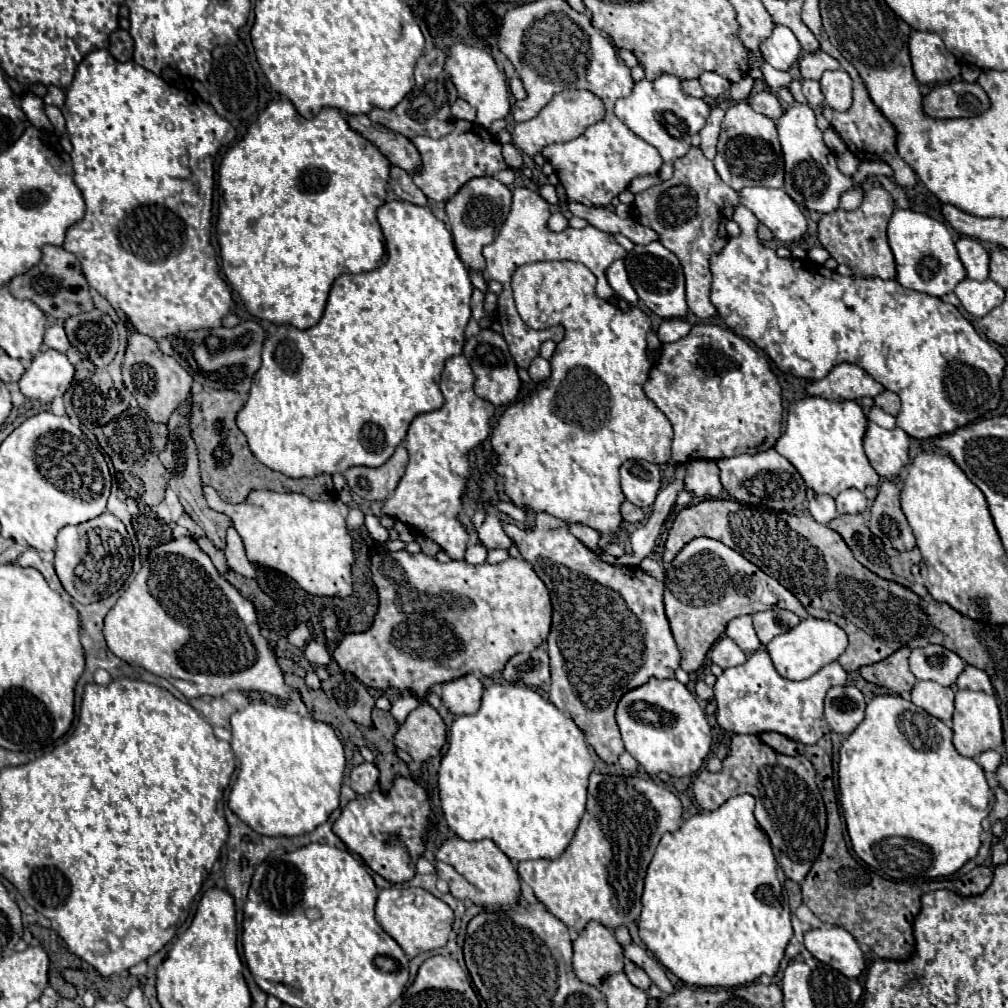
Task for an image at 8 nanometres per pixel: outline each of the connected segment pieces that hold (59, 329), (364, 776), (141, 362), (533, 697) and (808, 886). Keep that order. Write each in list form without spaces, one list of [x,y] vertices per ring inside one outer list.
[[[52,323],[46,333],[44,333],[44,345],[50,347],[50,349],[56,349],[56,351],[66,351],[70,347],[68,343],[68,337],[66,337],[66,331],[60,323]]]
[[[362,763],[350,773],[350,787],[358,795],[368,795],[378,785],[378,769],[372,763]]]
[[[130,333],[128,337],[128,349],[124,357],[122,375],[124,375],[124,383],[128,391],[132,391],[138,405],[148,413],[148,417],[154,423],[168,423],[172,411],[190,397],[192,383],[194,383],[190,373],[184,371],[184,367],[176,363],[176,359],[164,355],[156,347],[156,341],[152,337],[146,337],[142,333]]]
[[[494,683],[484,689],[482,695],[482,707],[474,715],[462,715],[456,717],[450,727],[450,745],[446,755],[442,757],[440,771],[438,771],[438,789],[440,789],[440,805],[444,811],[444,819],[448,827],[462,837],[464,841],[480,841],[480,839],[492,839],[498,849],[502,849],[510,859],[514,861],[526,861],[526,859],[558,859],[568,843],[572,841],[576,827],[586,811],[586,793],[588,793],[588,777],[594,769],[594,761],[588,749],[588,743],[584,739],[584,733],[576,727],[576,723],[564,715],[556,705],[546,701],[542,695],[538,695],[534,689],[524,685],[512,685],[512,683]]]
[[[772,731],[762,733],[760,739],[778,753],[804,755],[808,761],[812,761],[816,769],[818,787],[820,787],[826,813],[828,813],[828,827],[826,827],[822,853],[818,855],[818,861],[812,865],[810,873],[802,881],[802,899],[804,899],[804,905],[808,905],[808,909],[822,923],[844,927],[846,931],[852,933],[852,937],[858,943],[868,945],[882,959],[902,961],[902,959],[910,959],[914,953],[914,945],[916,945],[914,919],[920,913],[920,897],[926,891],[950,889],[960,895],[980,895],[992,883],[992,871],[986,865],[978,865],[970,873],[956,877],[956,879],[936,879],[936,881],[928,881],[922,885],[908,885],[908,883],[900,883],[894,879],[884,879],[872,873],[870,869],[862,869],[862,863],[856,861],[848,853],[848,847],[842,837],[842,823],[840,823],[836,791],[832,783],[832,771],[834,771],[832,769],[832,741],[824,737],[814,745],[804,745],[782,733],[772,733]]]

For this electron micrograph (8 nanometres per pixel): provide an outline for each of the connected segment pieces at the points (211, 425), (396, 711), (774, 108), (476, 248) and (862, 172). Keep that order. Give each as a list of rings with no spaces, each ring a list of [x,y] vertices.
[[[204,389],[200,393],[192,395],[192,411],[190,411],[190,433],[198,449],[198,461],[200,461],[200,473],[202,481],[212,485],[222,501],[226,503],[242,503],[246,495],[254,489],[278,489],[278,483],[282,485],[282,491],[294,491],[300,493],[300,479],[288,479],[280,473],[268,471],[264,465],[260,465],[258,459],[248,449],[244,433],[236,427],[236,411],[244,405],[244,397],[236,391],[216,391],[216,389]]]
[[[412,695],[400,697],[398,701],[392,703],[392,707],[390,707],[390,715],[392,715],[398,723],[402,723],[402,721],[408,717],[408,713],[410,713],[416,705],[418,705],[418,701],[416,701]]]
[[[766,89],[750,95],[748,103],[750,103],[750,107],[752,107],[754,111],[760,111],[762,115],[768,115],[770,119],[778,119],[778,117],[782,115],[782,107],[780,107],[780,103],[778,103],[778,97],[776,97],[774,93],[766,91]]]
[[[488,177],[488,179],[470,179],[448,203],[446,203],[446,213],[448,213],[448,227],[452,231],[454,247],[458,251],[460,261],[476,273],[484,273],[486,269],[486,259],[482,255],[484,245],[492,243],[496,239],[496,231],[502,229],[504,219],[508,217],[512,205],[512,193],[508,187],[504,187],[498,179]]]
[[[862,161],[860,167],[858,167],[858,171],[854,173],[856,185],[860,187],[860,185],[862,185],[862,179],[868,177],[868,175],[884,175],[884,177],[890,179],[892,169],[890,169],[886,163],[882,163],[882,161]]]

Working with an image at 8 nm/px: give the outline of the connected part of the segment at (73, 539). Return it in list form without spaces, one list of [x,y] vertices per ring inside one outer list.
[[[104,513],[80,525],[66,525],[60,529],[56,541],[56,575],[64,589],[82,605],[110,597],[132,573],[134,547],[124,523],[112,513]]]

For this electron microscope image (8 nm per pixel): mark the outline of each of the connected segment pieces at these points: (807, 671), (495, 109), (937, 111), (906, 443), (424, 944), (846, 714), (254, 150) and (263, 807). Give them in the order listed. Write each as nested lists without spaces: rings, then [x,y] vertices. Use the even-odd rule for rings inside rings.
[[[806,617],[792,631],[772,639],[772,643],[766,645],[766,651],[770,653],[772,663],[776,671],[780,671],[780,675],[784,675],[786,679],[802,681],[818,673],[824,665],[836,661],[846,651],[846,647],[848,647],[848,635],[836,623],[830,623],[826,619]]]
[[[456,43],[450,51],[448,51],[448,63],[444,67],[450,75],[450,79],[454,81],[456,89],[458,89],[458,97],[468,101],[472,107],[476,107],[478,115],[474,119],[476,125],[482,127],[490,127],[492,121],[496,119],[504,119],[510,111],[510,99],[508,99],[508,85],[506,85],[506,75],[498,69],[496,61],[482,49],[478,47],[470,47],[464,43]]]
[[[952,81],[936,85],[922,99],[922,109],[934,119],[974,117],[988,111],[990,99],[978,83]]]
[[[868,423],[864,435],[864,451],[870,465],[884,479],[896,479],[910,465],[910,437],[900,427],[884,429]]]
[[[388,887],[380,891],[376,901],[376,921],[412,959],[420,953],[446,945],[454,923],[454,911],[420,887]]]
[[[832,687],[826,693],[824,715],[834,733],[850,735],[864,719],[864,707],[864,695],[856,687]]]
[[[272,101],[262,111],[257,119],[249,125],[246,137],[234,145],[222,159],[218,169],[218,187],[222,191],[220,209],[218,209],[218,223],[216,223],[216,235],[220,243],[220,255],[222,255],[222,269],[230,281],[230,285],[238,291],[242,297],[248,313],[252,313],[258,319],[266,319],[272,323],[290,323],[298,329],[308,329],[316,325],[322,317],[328,291],[336,277],[342,273],[362,273],[378,269],[386,257],[384,247],[384,235],[380,229],[380,223],[376,219],[376,209],[386,201],[386,189],[390,179],[390,161],[378,151],[374,143],[364,139],[358,131],[354,131],[348,123],[348,115],[336,107],[324,107],[314,119],[304,119],[298,115],[294,105],[290,101]]]
[[[252,701],[244,711],[236,711],[230,721],[230,743],[240,761],[240,773],[228,797],[230,809],[236,811],[236,815],[248,823],[248,827],[266,837],[300,837],[326,823],[330,813],[340,805],[340,789],[346,771],[344,745],[332,725],[258,701]]]

